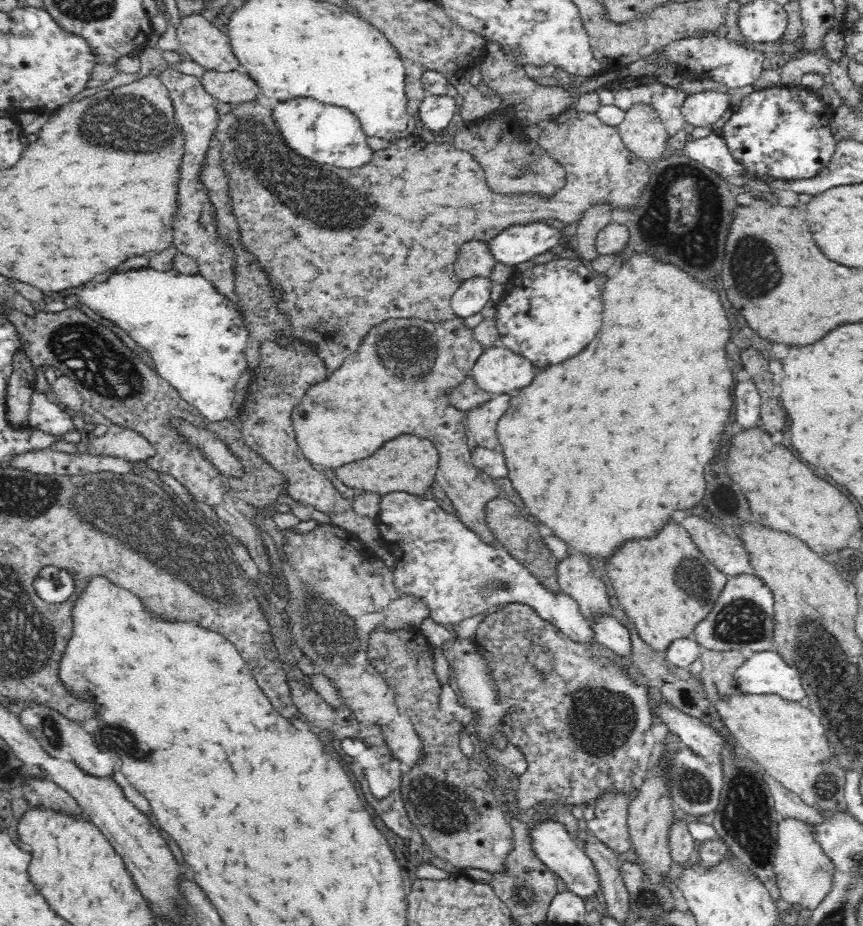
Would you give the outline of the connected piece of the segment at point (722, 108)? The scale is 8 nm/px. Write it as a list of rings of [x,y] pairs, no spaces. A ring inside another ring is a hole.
[[[704,90],[685,96],[682,115],[686,123],[710,127],[730,107],[727,93]]]

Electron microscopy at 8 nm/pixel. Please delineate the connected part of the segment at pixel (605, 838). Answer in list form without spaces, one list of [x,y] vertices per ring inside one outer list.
[[[608,786],[592,802],[595,816],[587,820],[590,833],[618,853],[628,852],[634,846],[627,825],[627,806],[632,791]]]

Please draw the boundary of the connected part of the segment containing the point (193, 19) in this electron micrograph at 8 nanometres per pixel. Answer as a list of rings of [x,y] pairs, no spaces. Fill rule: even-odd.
[[[201,14],[184,15],[176,28],[176,36],[190,59],[204,68],[220,72],[245,72],[242,63],[234,55],[229,36]]]

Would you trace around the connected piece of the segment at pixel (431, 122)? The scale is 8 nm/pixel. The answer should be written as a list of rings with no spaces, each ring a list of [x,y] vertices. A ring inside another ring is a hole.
[[[426,93],[419,106],[419,123],[432,132],[444,129],[457,112],[455,98],[450,95],[430,95]]]

